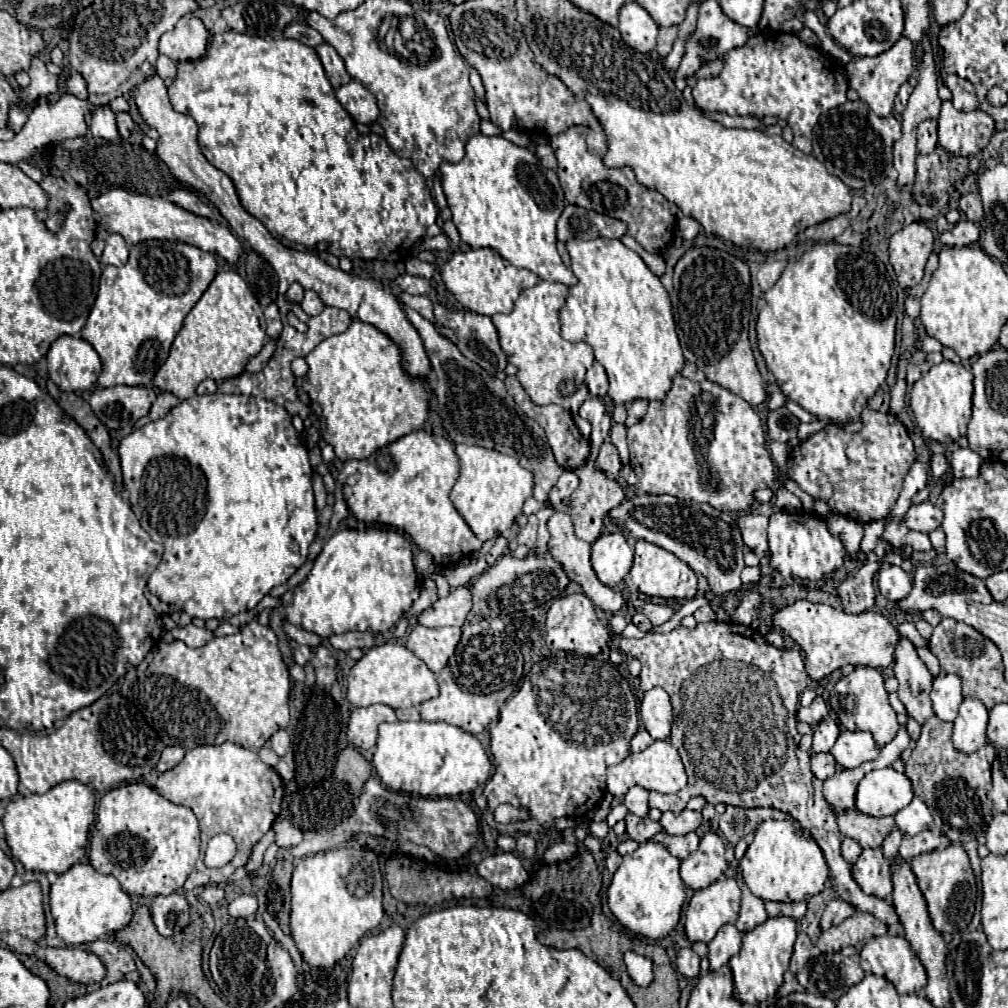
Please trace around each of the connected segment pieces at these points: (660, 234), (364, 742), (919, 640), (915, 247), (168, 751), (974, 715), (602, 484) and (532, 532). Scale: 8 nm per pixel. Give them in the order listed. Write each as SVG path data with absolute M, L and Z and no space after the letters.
M571 127L569 131L551 137L551 147L559 161L557 175L565 193L565 201L621 219L627 225L627 235L635 237L637 243L649 253L669 247L675 235L675 215L671 215L667 199L659 191L641 187L631 167L607 167L603 163L607 145L607 135L589 127Z
M369 705L363 709L353 709L347 723L347 739L359 749L373 749L377 741L377 727L383 721L397 721L395 711L387 705Z
M905 621L903 625L899 625L899 629L897 629L901 635L905 635L905 637L909 637L915 645L927 645L927 639L923 639L921 635L919 635L919 631L915 629L915 623L911 623L911 621Z
M913 221L905 229L897 231L889 241L889 255L891 265L895 269L897 281L903 289L915 287L921 277L927 263L927 257L933 251L933 231L921 223Z
M165 747L161 753L161 759L157 763L157 771L165 773L165 771L173 769L183 759L183 755L185 755L185 751L181 747Z
M965 699L953 727L953 745L961 753L973 753L987 743L987 709L979 699Z
M587 463L585 467L581 469L575 469L575 473L579 475L581 483L579 487L573 491L573 495L569 497L571 499L571 509L569 509L569 515L573 519L573 525L575 525L575 535L587 543L595 543L601 533L603 533L603 515L617 507L623 499L625 499L625 493L621 489L621 485L615 481L615 479L609 479L605 473L601 471L595 471L591 463Z
M529 515L529 523L527 523L527 527L523 527L521 531L519 531L519 535L511 541L511 545L509 545L509 549L511 549L511 553L513 553L513 549L517 547L517 545L527 545L529 549L533 549L535 547L535 539L537 539L537 527L539 527L539 521L537 521L537 517L535 515Z

